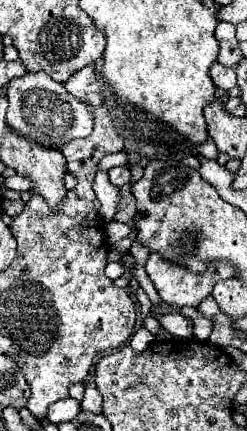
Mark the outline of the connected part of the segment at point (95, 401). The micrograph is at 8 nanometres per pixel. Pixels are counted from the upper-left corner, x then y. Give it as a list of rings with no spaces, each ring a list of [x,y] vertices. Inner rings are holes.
[[[94,381],[86,383],[86,391],[84,391],[84,399],[80,401],[80,407],[92,413],[102,413],[102,395],[98,393]]]

